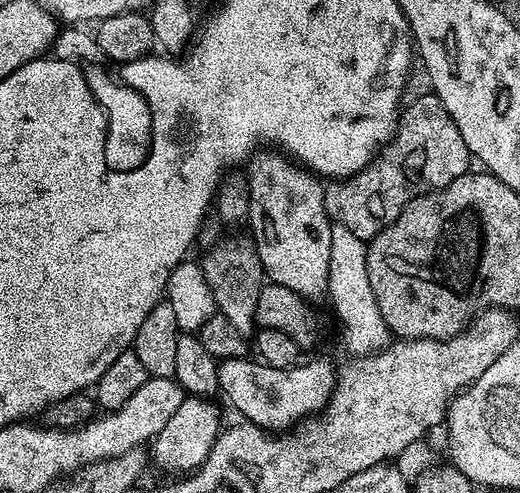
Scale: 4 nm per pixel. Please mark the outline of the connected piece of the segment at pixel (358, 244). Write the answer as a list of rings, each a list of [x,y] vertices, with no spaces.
[[[332,226],[330,232],[330,268],[328,269],[327,293],[332,294],[332,302],[340,322],[344,325],[344,346],[352,356],[371,356],[384,349],[390,342],[390,331],[386,320],[382,320],[382,312],[378,312],[378,300],[374,300],[374,288],[370,288],[370,272],[366,272],[366,256],[368,248],[365,239],[354,236],[350,228]]]

